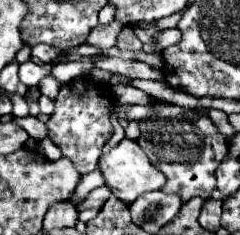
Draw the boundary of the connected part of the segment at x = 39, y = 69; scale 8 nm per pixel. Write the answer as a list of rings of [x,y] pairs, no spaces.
[[[31,60],[19,66],[19,76],[27,86],[37,86],[45,76],[51,74],[51,64],[33,64]]]

